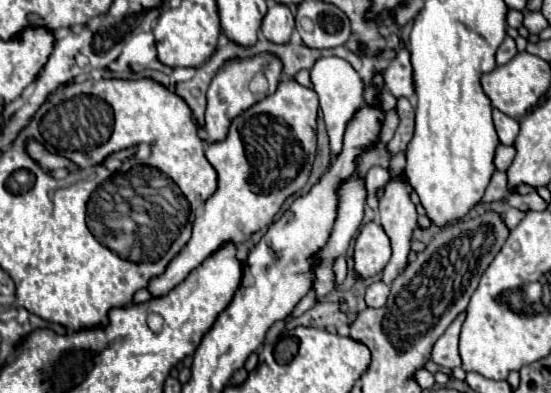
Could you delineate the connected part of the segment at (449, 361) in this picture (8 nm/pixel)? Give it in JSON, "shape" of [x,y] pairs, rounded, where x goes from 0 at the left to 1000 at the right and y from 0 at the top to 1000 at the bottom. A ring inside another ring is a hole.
{"shape":[[[837,796],[837,807],[829,807],[829,817],[822,817],[822,827],[815,827],[815,837],[793,863],[782,898],[782,913],[793,929],[815,934],[815,939],[826,939],[837,929],[829,873],[833,873],[833,842],[837,842],[840,817],[844,817],[844,796]]]}

